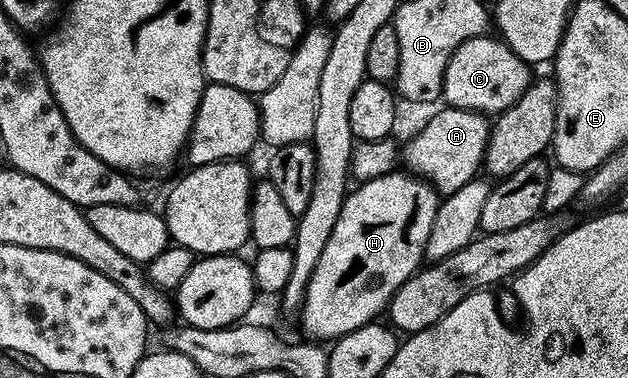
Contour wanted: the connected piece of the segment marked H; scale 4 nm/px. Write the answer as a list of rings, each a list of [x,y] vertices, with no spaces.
[[[406,172],[385,174],[371,182],[361,183],[358,191],[347,193],[336,217],[328,242],[316,262],[315,270],[307,282],[302,297],[303,335],[314,340],[337,340],[379,317],[378,313],[389,307],[392,296],[423,265],[428,232],[432,232],[432,220],[436,220],[440,195],[429,181]]]

